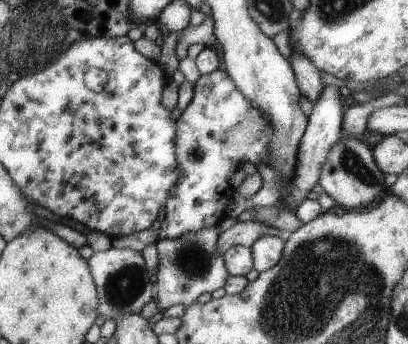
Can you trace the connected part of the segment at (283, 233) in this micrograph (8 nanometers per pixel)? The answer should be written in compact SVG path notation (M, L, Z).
M237 221L233 226L227 228L224 232L217 237L217 252L223 254L227 248L235 245L243 245L247 248L263 236L276 236L279 237L283 242L289 238L290 232L287 230L281 230L273 228L271 226L265 226L259 224L257 221Z

